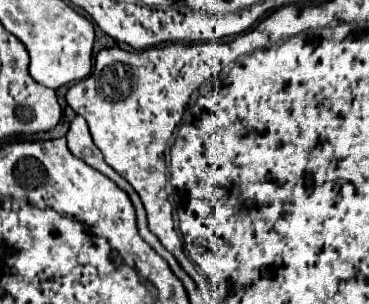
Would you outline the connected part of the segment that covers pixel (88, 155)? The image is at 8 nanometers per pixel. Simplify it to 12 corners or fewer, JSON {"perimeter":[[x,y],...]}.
{"perimeter":[[74,117],[66,133],[68,149],[108,177],[100,149],[84,117]]}

